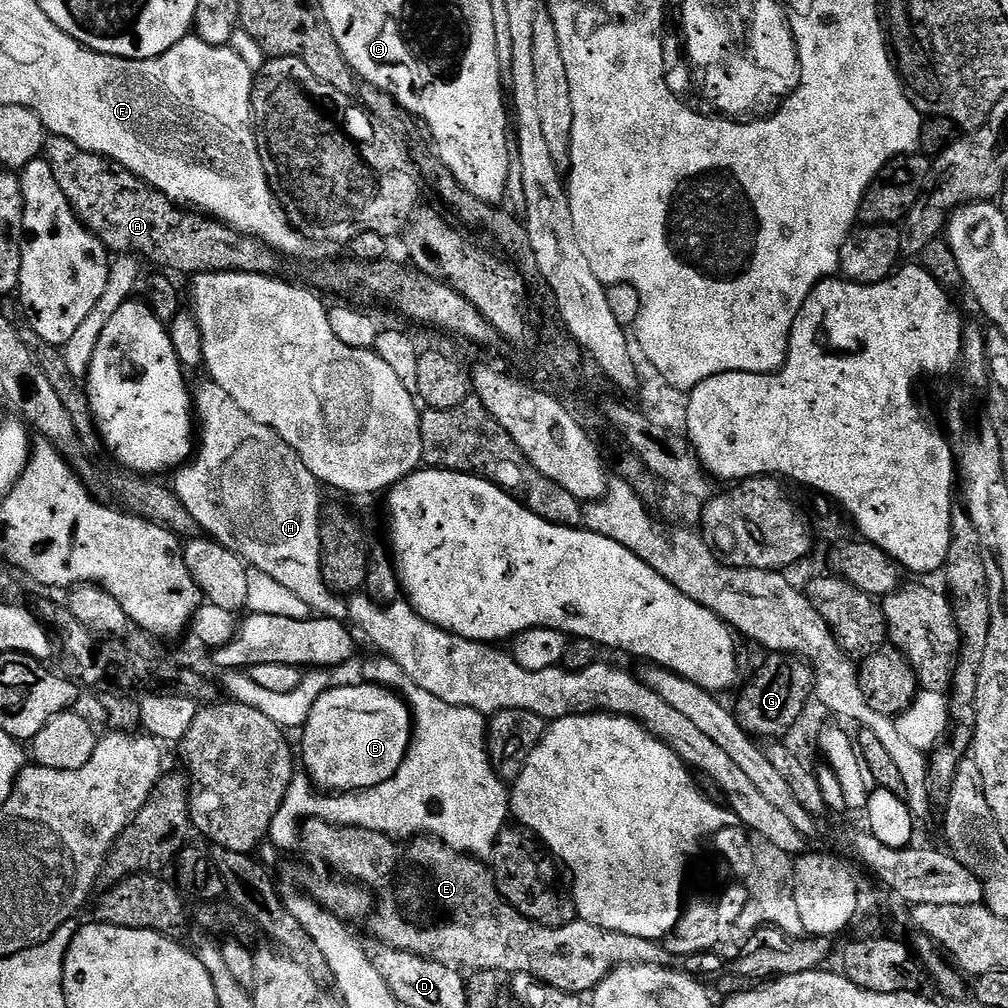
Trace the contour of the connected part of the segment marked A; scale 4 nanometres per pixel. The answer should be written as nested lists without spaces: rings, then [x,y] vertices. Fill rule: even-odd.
[[[49,135],[45,139],[42,156],[48,161],[62,194],[66,194],[76,215],[84,221],[88,231],[93,232],[104,243],[109,253],[139,254],[145,261],[146,259],[153,260],[156,266],[163,266],[165,269],[177,268],[180,272],[188,272],[187,274],[202,272],[272,274],[277,271],[275,268],[278,253],[275,248],[271,248],[256,236],[245,236],[243,232],[234,230],[220,220],[197,214],[187,207],[175,204],[170,198],[166,198],[166,194],[154,190],[145,180],[141,180],[139,176],[135,176],[121,164],[109,160],[107,156],[99,156],[90,150],[82,150],[74,146],[74,142],[54,135]]]

